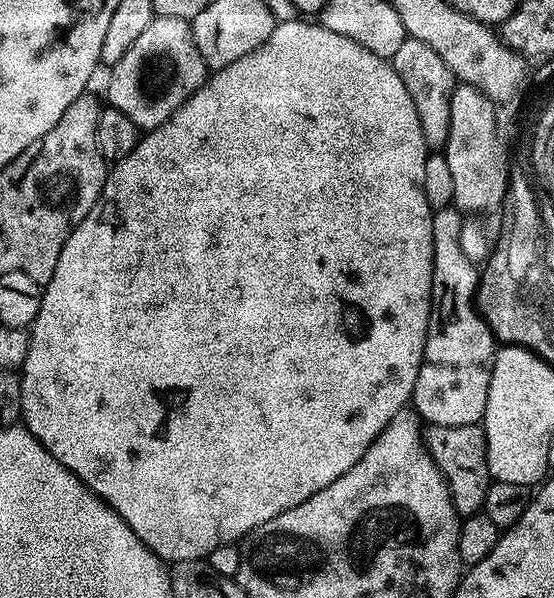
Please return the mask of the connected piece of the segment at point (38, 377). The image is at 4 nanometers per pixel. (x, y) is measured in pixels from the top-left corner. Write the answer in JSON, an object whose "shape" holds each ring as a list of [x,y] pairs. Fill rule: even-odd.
{"shape":[[[304,18],[282,20],[276,29],[258,46],[258,50],[250,50],[250,54],[242,54],[238,62],[230,62],[230,66],[217,68],[205,80],[204,85],[190,97],[180,109],[166,122],[157,128],[149,128],[141,135],[138,146],[126,154],[126,158],[115,161],[108,169],[108,177],[100,195],[100,201],[82,218],[82,222],[66,238],[66,246],[62,246],[62,254],[58,258],[58,267],[54,270],[54,278],[43,285],[42,306],[38,306],[36,320],[30,325],[30,350],[26,354],[26,362],[20,372],[22,382],[22,424],[28,429],[42,446],[62,466],[71,470],[91,492],[102,497],[138,534],[141,542],[165,562],[177,560],[204,560],[219,544],[234,544],[243,541],[249,532],[253,532],[262,522],[270,522],[270,518],[278,518],[278,514],[286,514],[286,510],[294,510],[298,502],[306,502],[310,494],[318,494],[322,486],[330,486],[334,478],[342,478],[362,454],[382,434],[386,422],[398,414],[411,401],[414,382],[418,378],[418,370],[424,362],[424,347],[428,337],[428,323],[432,313],[432,214],[433,205],[428,205],[428,192],[424,183],[428,180],[428,155],[430,149],[422,134],[422,122],[418,122],[418,110],[414,110],[414,102],[410,94],[406,94],[406,86],[402,86],[402,78],[392,68],[389,61],[378,58],[366,46],[358,46],[350,38],[342,38],[342,34],[334,34],[334,30],[324,27],[319,22],[309,22]]]}

